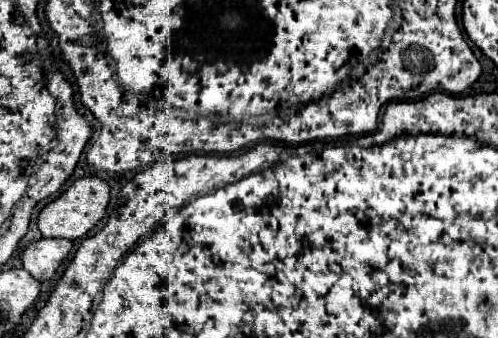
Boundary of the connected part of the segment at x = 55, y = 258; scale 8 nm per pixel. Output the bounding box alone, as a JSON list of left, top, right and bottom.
[23,239,73,281]

